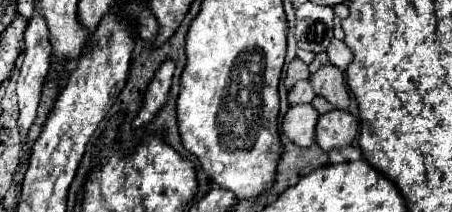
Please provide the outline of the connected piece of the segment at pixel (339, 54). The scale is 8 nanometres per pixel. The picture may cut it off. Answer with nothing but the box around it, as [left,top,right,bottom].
[327,39,353,71]

